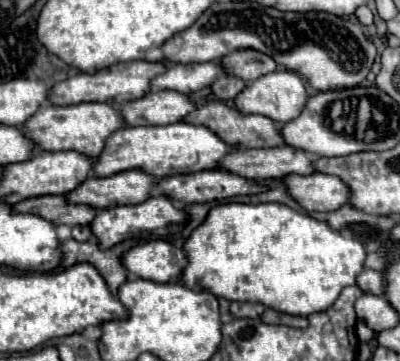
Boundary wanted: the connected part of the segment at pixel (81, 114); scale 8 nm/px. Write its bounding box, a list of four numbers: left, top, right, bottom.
[21,102,125,158]

